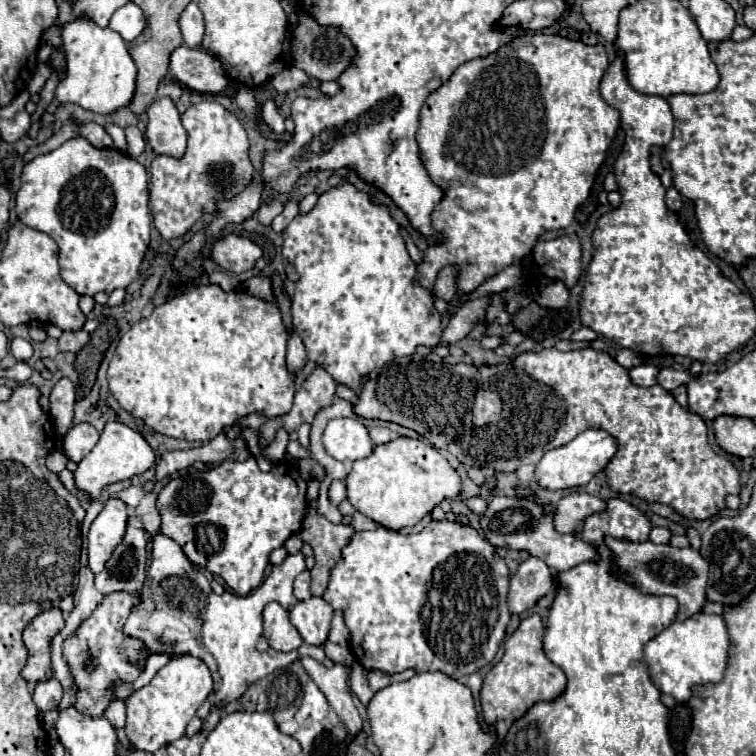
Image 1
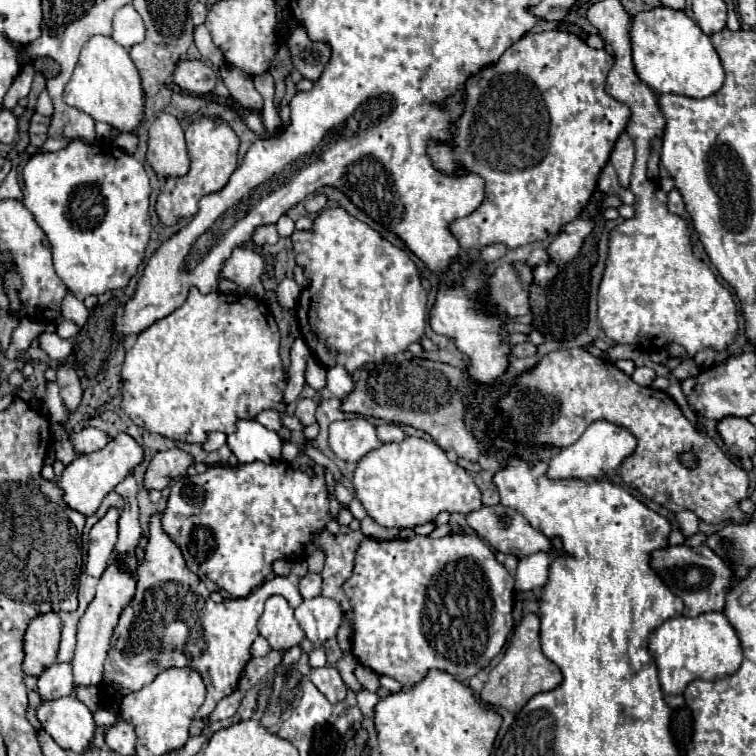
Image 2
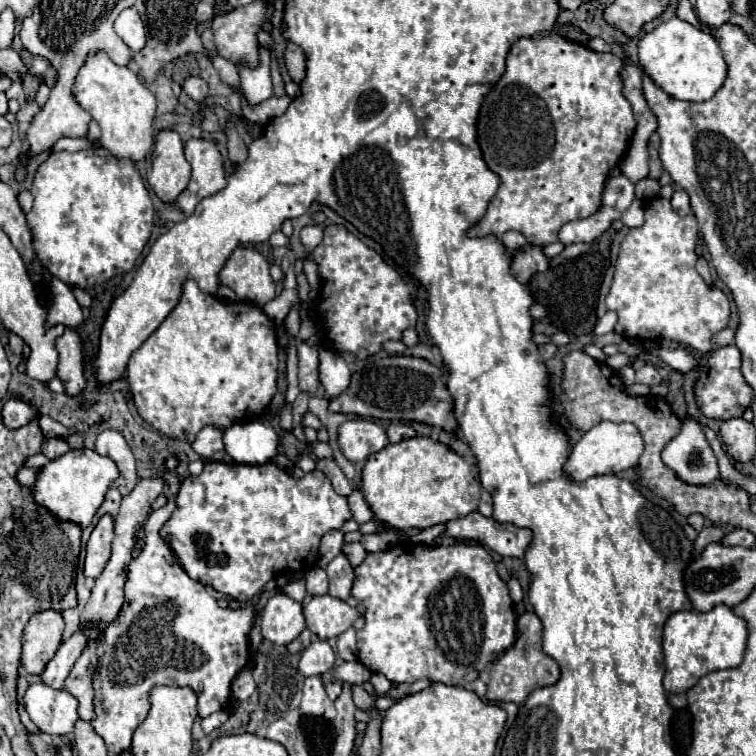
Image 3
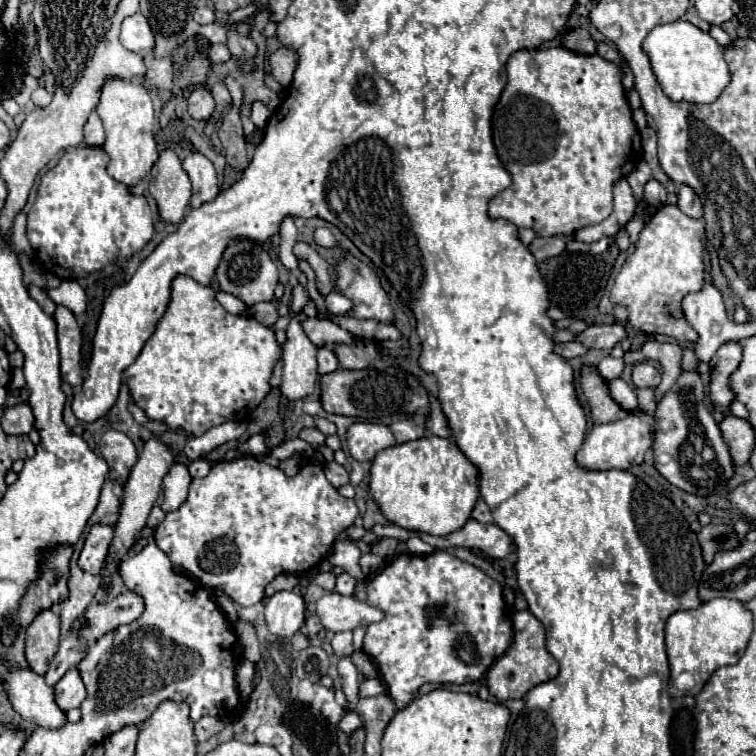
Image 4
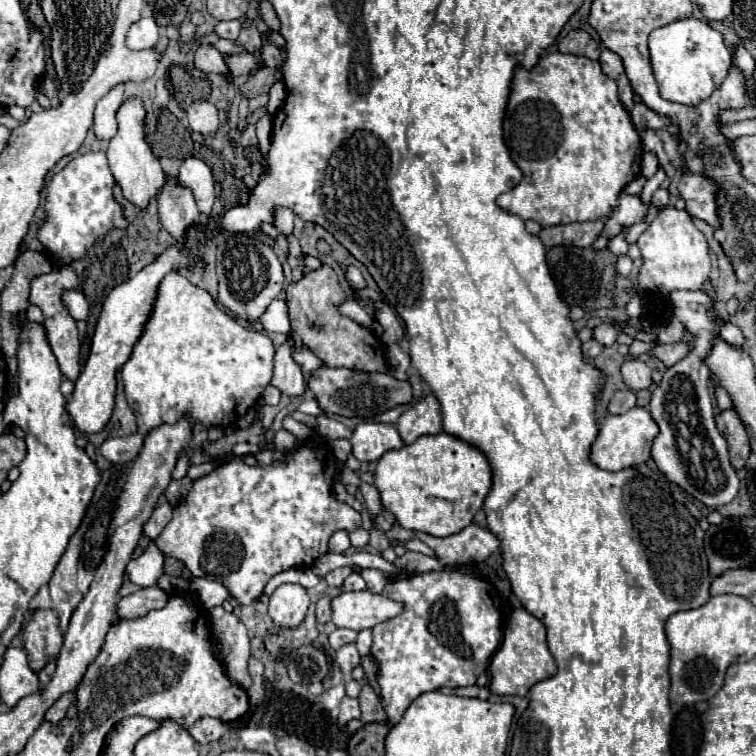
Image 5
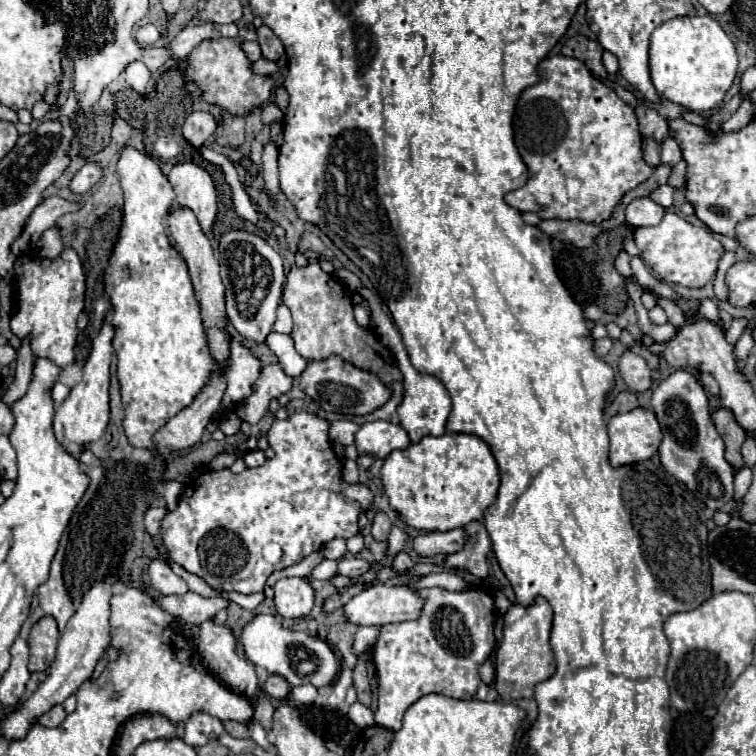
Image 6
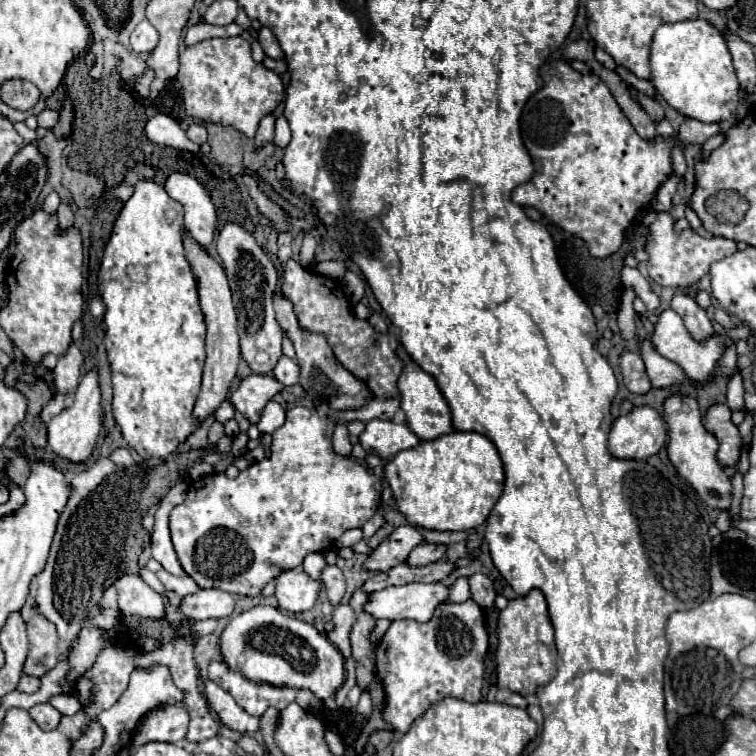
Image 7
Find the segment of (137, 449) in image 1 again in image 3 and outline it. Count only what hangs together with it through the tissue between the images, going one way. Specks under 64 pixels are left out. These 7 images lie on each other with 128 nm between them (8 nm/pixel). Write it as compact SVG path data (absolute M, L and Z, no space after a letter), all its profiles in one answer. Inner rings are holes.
M88 448L68 450L66 454L50 460L46 466L38 470L36 482L32 486L32 498L38 506L46 508L58 520L74 522L84 530L86 526L90 526L96 510L104 502L108 486L116 480L116 476L118 468L114 460L110 460L108 456L100 456Z

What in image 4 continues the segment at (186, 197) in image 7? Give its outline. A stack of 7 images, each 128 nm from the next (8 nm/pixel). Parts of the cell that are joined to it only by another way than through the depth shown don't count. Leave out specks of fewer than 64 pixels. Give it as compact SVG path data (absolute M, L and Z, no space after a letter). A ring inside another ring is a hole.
M192 152L186 156L182 166L192 180L192 208L212 202L218 196L218 180L212 162L200 152Z

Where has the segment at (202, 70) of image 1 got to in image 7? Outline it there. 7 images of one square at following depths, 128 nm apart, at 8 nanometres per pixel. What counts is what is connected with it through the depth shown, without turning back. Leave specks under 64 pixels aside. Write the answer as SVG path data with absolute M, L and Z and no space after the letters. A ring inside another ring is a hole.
M190 124L190 128L186 130L186 136L198 146L202 146L206 142L206 128L202 124Z

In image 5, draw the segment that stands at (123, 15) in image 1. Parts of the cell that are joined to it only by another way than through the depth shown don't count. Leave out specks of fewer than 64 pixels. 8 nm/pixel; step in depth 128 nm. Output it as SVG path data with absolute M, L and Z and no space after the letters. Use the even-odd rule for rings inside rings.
M140 18L132 28L128 30L128 46L132 50L144 50L152 48L158 42L158 24L154 18Z

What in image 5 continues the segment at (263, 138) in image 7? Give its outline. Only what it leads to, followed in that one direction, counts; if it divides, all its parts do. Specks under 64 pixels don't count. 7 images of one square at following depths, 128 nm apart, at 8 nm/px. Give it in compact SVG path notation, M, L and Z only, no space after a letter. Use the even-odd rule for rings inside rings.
M274 82L274 86L270 88L270 100L268 100L268 106L266 106L266 110L268 110L270 116L276 114L276 110L282 106L284 98L286 98L284 84L282 84L282 82Z

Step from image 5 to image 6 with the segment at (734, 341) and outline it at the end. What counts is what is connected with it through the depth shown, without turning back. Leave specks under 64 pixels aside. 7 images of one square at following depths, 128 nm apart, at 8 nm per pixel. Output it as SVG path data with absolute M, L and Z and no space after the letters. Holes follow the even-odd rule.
M704 298L702 302L700 302L700 316L704 316L704 318L708 318L708 320L712 320L712 322L718 322L718 306L710 300L710 298Z

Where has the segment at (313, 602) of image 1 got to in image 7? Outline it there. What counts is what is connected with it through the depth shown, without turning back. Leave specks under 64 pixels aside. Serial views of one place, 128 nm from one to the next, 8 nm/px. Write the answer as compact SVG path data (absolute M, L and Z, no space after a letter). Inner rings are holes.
M410 582L404 586L392 586L380 592L372 592L364 610L368 610L374 618L412 618L416 622L428 622L434 616L438 604L448 602L448 596L450 588L442 582Z

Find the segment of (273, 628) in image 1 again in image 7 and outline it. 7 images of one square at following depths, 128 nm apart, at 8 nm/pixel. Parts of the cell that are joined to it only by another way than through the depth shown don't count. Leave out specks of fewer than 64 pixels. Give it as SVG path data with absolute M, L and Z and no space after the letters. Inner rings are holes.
M302 568L284 570L276 578L276 600L288 612L310 610L318 598L320 582L310 578Z

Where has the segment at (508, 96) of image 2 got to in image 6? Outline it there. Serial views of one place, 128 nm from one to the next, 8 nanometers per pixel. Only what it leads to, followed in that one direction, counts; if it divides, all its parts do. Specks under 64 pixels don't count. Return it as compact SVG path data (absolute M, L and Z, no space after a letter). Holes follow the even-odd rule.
M548 56L538 64L538 74L540 82L522 92L514 114L514 140L532 176L520 190L508 192L504 200L516 210L536 212L540 218L600 224L612 216L626 192L634 190L654 172L654 166L642 156L642 136L634 108L624 104L610 86L594 80L590 70L576 58Z

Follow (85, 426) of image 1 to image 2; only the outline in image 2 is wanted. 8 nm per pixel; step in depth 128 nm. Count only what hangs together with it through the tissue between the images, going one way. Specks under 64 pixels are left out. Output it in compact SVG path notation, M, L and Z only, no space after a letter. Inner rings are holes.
M48 382L48 398L46 398L46 408L50 412L50 420L52 422L64 422L66 420L66 406L58 394L58 384L52 384ZM86 427L82 432L72 432L70 440L74 448L82 454L90 454L94 450L102 450L110 441L110 437L97 428Z

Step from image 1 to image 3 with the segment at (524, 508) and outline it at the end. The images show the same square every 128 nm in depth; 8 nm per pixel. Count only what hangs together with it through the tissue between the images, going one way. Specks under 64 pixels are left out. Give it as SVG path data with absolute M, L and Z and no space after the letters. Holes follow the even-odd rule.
M478 512L468 514L464 520L446 524L446 530L440 534L454 540L474 540L500 556L522 558L524 550L532 540L532 532L526 528L512 528L512 524L498 524L494 518L484 518Z

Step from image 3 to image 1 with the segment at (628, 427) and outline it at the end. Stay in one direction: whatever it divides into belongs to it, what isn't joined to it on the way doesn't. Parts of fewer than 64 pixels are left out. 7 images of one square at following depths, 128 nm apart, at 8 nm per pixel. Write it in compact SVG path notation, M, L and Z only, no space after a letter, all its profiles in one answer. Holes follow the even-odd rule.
M588 428L586 432L578 434L572 442L566 446L560 446L556 450L550 450L542 456L536 468L536 476L540 486L548 490L562 490L562 488L574 488L574 486L584 486L588 484L598 472L606 468L606 464L616 456L618 452L618 442L612 434L608 434L602 428Z

